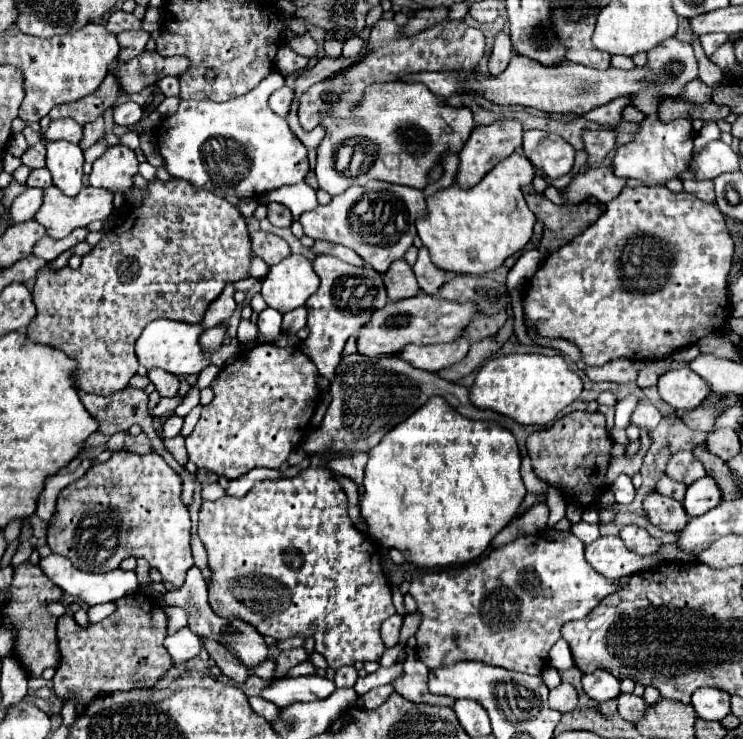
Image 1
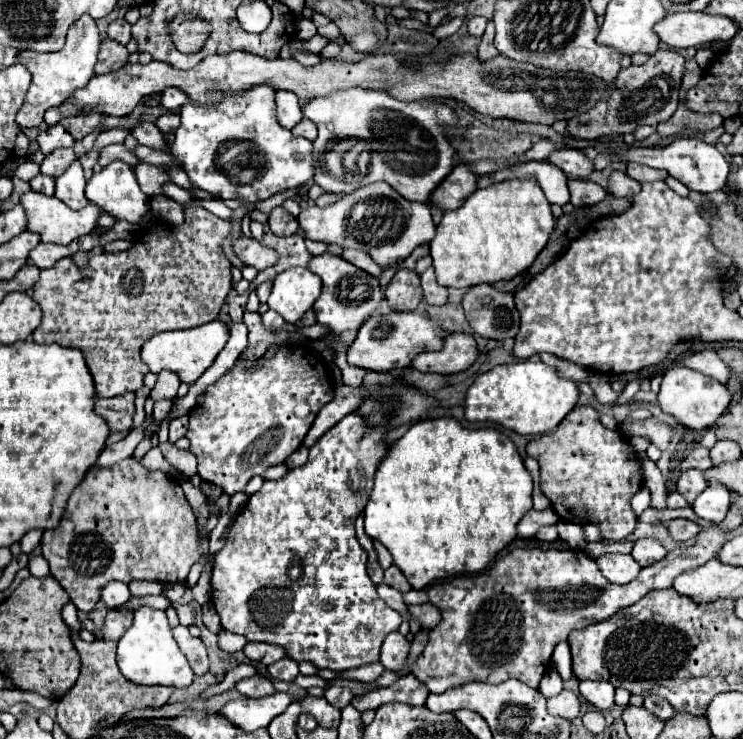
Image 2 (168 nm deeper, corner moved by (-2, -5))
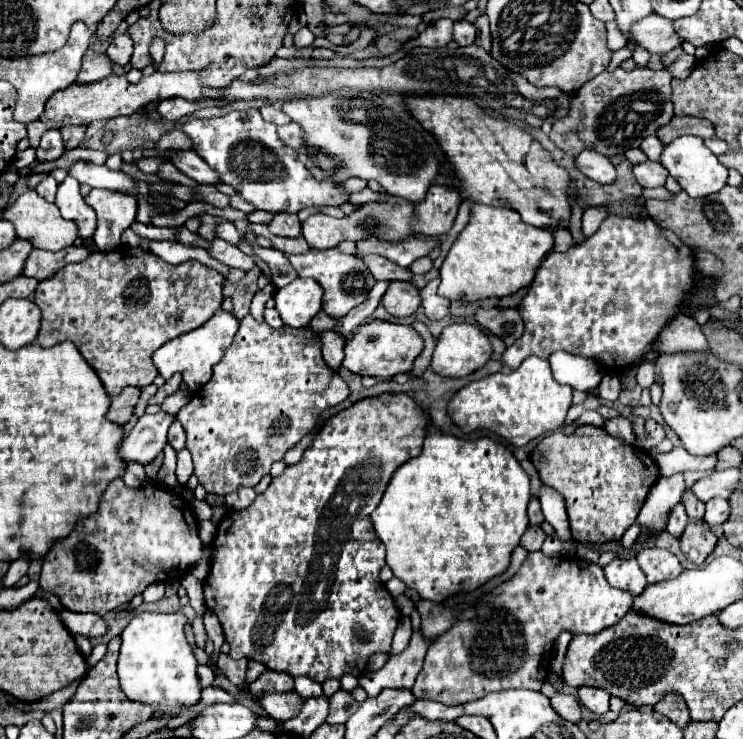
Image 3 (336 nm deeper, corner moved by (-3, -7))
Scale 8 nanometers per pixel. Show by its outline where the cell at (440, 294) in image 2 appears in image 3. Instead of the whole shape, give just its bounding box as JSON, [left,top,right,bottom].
[421,278,449,320]

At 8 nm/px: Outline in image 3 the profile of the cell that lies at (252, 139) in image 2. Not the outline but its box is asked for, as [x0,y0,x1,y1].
[183,108,349,214]

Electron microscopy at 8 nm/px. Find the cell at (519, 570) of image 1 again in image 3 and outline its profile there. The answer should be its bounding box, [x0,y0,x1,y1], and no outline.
[411,552,633,706]

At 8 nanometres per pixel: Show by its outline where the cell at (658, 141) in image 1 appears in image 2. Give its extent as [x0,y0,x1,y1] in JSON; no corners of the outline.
[626,164,668,182]

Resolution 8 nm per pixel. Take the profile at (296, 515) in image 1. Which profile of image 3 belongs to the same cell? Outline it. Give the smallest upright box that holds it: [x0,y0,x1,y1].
[203,392,429,684]

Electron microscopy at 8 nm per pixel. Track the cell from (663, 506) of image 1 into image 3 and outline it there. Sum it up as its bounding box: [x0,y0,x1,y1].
[679,522,717,564]

